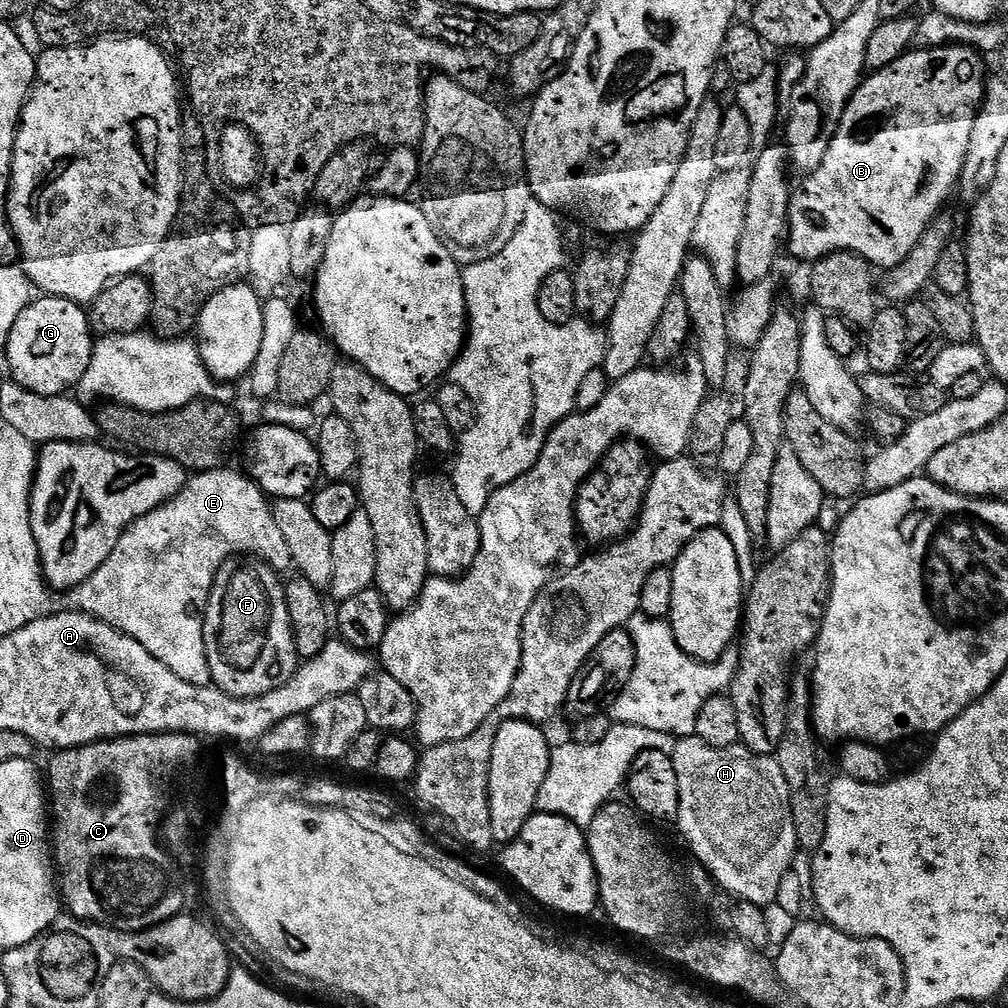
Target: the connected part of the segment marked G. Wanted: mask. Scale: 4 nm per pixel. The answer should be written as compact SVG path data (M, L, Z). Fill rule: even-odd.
M41 295L18 314L9 332L6 351L8 368L12 371L11 379L24 390L37 392L38 395L58 396L67 393L76 388L86 373L93 347L94 329L89 313L72 300Z

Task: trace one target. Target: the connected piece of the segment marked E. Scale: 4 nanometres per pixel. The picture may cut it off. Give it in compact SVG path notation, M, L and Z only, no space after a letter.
M228 466L197 472L185 483L183 490L170 502L150 514L138 518L118 538L118 546L110 550L110 558L94 570L86 582L66 591L53 590L48 596L48 608L36 612L36 620L62 612L85 612L112 628L132 636L162 666L174 670L182 682L211 685L212 675L204 645L204 610L212 597L212 587L220 568L227 560L247 554L272 565L277 573L291 569L292 558L286 538L275 522L273 505L251 475L231 472Z

